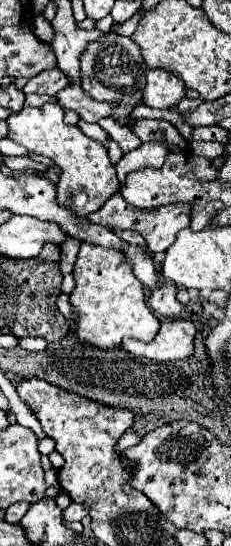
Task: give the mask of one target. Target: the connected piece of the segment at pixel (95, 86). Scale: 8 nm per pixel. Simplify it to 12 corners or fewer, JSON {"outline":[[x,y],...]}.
{"outline":[[111,29],[87,43],[81,89],[123,103],[113,117],[131,125],[147,65],[131,37]]}

